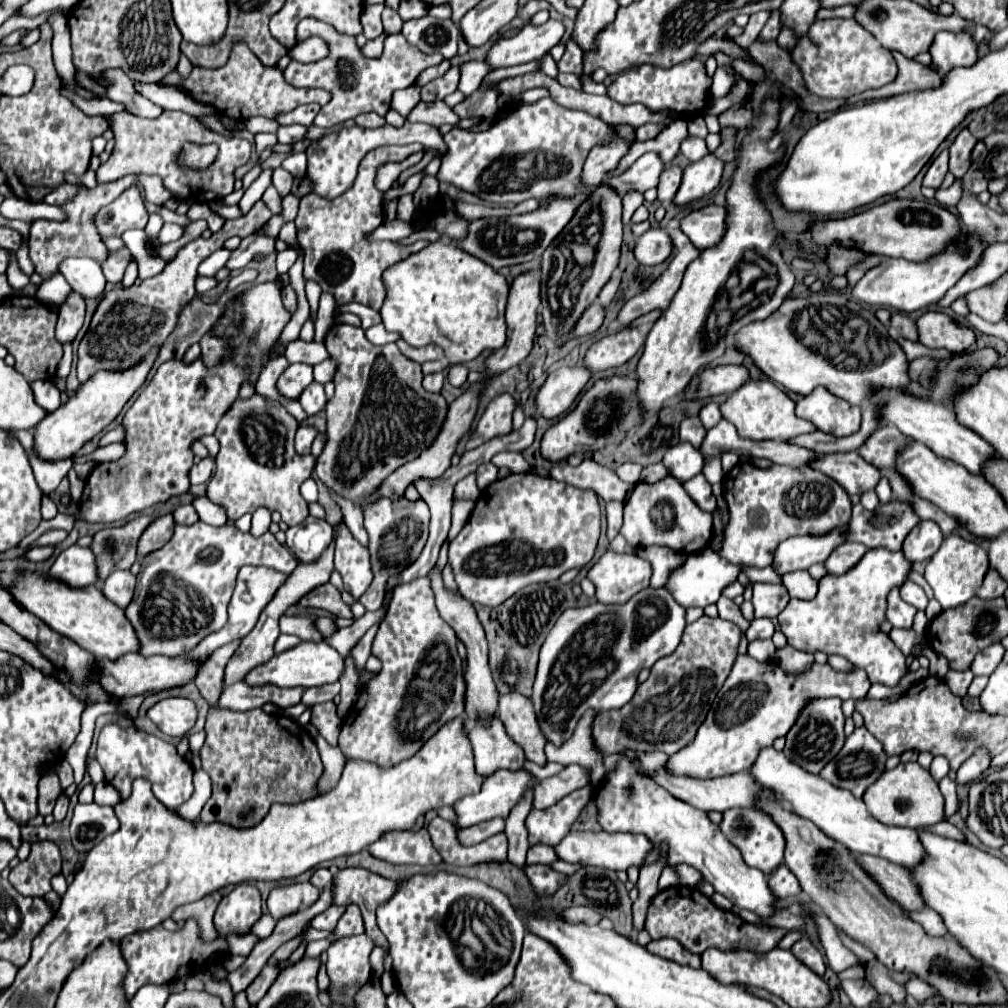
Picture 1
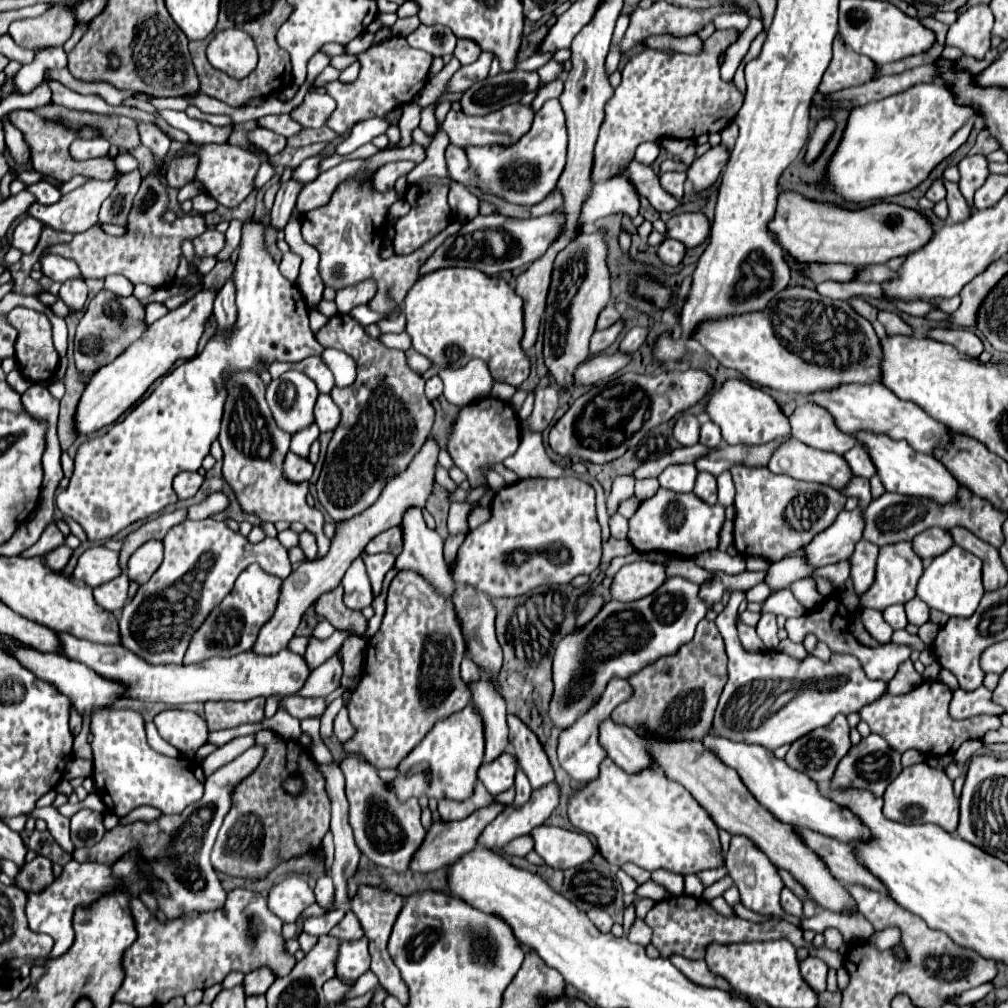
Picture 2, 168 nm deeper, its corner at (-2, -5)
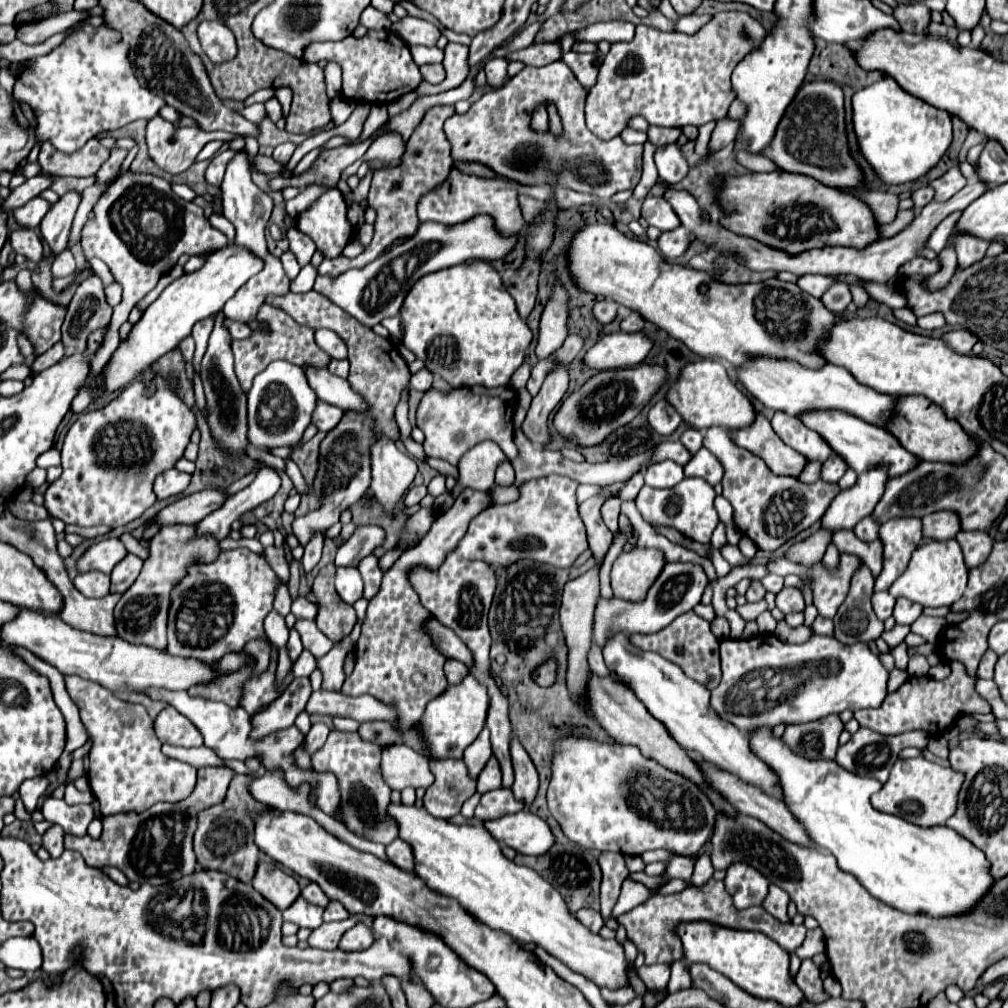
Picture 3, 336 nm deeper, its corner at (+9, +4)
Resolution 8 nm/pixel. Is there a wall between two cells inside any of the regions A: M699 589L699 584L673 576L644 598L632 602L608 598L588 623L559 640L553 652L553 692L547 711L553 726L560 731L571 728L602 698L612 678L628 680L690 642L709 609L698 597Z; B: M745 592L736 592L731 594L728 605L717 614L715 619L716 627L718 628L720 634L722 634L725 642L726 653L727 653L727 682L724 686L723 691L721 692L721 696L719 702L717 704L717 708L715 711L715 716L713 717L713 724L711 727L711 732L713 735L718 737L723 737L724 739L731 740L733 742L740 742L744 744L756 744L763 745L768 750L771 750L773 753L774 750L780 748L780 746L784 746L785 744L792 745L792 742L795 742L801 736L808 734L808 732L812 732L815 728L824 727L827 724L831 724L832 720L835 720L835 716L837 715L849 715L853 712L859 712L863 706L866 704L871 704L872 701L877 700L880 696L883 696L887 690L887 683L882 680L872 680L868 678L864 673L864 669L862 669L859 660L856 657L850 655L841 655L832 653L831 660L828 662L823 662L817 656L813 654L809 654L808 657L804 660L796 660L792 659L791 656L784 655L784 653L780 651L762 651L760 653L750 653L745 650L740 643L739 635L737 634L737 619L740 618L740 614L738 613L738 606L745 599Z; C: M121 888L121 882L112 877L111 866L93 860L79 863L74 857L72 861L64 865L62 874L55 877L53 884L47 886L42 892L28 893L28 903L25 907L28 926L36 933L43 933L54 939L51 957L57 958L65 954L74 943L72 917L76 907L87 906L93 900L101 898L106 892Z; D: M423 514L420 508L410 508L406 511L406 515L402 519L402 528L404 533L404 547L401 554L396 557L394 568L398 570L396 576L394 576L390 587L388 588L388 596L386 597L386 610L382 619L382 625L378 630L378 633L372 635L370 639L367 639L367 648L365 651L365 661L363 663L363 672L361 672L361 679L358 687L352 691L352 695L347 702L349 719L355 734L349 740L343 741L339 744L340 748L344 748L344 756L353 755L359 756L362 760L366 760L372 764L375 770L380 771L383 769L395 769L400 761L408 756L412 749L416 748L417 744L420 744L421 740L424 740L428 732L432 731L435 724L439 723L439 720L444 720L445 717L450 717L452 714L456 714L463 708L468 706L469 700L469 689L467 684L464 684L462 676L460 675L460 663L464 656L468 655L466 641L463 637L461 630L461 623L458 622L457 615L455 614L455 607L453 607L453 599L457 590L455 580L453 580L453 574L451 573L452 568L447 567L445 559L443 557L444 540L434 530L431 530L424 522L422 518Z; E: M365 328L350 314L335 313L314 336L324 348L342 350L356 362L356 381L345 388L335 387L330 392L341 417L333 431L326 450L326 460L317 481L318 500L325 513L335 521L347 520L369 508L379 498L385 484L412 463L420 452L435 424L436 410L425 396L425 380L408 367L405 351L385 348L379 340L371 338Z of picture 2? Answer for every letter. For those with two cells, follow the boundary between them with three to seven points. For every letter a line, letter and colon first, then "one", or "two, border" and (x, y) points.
A: one
B: one
C: one
D: two, border (398, 572), (402, 570), (415, 571), (442, 598), (451, 602)
E: one

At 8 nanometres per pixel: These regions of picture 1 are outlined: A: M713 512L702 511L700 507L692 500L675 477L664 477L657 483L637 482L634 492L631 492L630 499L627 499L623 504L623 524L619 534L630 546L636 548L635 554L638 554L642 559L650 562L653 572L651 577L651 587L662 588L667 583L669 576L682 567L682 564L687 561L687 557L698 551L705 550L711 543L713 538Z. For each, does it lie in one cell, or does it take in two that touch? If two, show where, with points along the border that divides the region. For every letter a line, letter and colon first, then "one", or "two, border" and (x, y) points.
A: two, border (636, 548), (648, 545), (662, 545), (680, 550), (688, 555)

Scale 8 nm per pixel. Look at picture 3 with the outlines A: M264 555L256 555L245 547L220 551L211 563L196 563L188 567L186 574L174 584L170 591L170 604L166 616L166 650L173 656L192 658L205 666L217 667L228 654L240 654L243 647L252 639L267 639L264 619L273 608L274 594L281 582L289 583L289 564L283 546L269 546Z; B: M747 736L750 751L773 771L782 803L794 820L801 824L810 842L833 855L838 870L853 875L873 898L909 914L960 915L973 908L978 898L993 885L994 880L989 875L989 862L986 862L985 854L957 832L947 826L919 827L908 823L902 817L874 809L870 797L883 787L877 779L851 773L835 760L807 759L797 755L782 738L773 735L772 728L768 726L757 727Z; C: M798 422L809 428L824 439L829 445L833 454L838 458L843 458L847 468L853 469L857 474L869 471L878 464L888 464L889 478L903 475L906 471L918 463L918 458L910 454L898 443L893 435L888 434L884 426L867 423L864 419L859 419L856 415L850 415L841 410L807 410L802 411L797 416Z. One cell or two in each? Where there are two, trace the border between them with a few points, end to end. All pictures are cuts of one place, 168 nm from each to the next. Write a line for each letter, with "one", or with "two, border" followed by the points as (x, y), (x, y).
A: two, border (263, 555), (263, 558), (280, 581)
B: one
C: one

